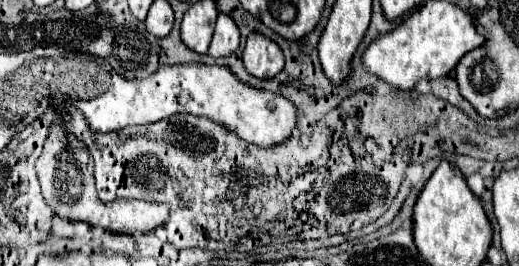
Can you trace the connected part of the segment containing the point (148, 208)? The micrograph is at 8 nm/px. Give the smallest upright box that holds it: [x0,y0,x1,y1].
[36,111,170,231]

